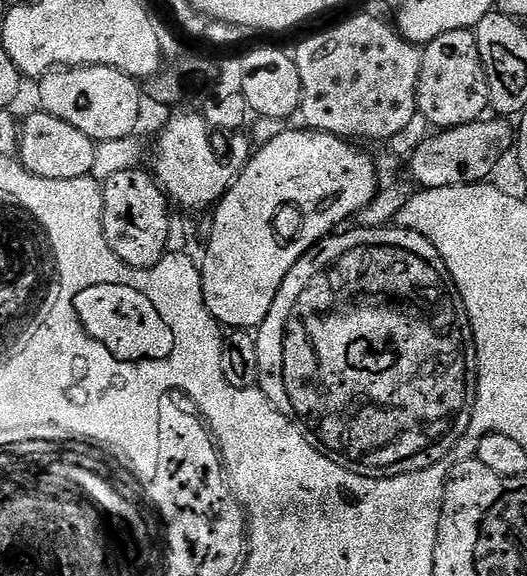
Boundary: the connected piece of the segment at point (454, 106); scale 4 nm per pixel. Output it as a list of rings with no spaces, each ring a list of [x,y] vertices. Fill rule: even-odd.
[[[451,30],[451,34],[443,34],[424,45],[417,87],[417,110],[420,119],[434,124],[433,128],[437,130],[467,126],[471,122],[482,119],[490,111],[489,83],[472,30]]]

